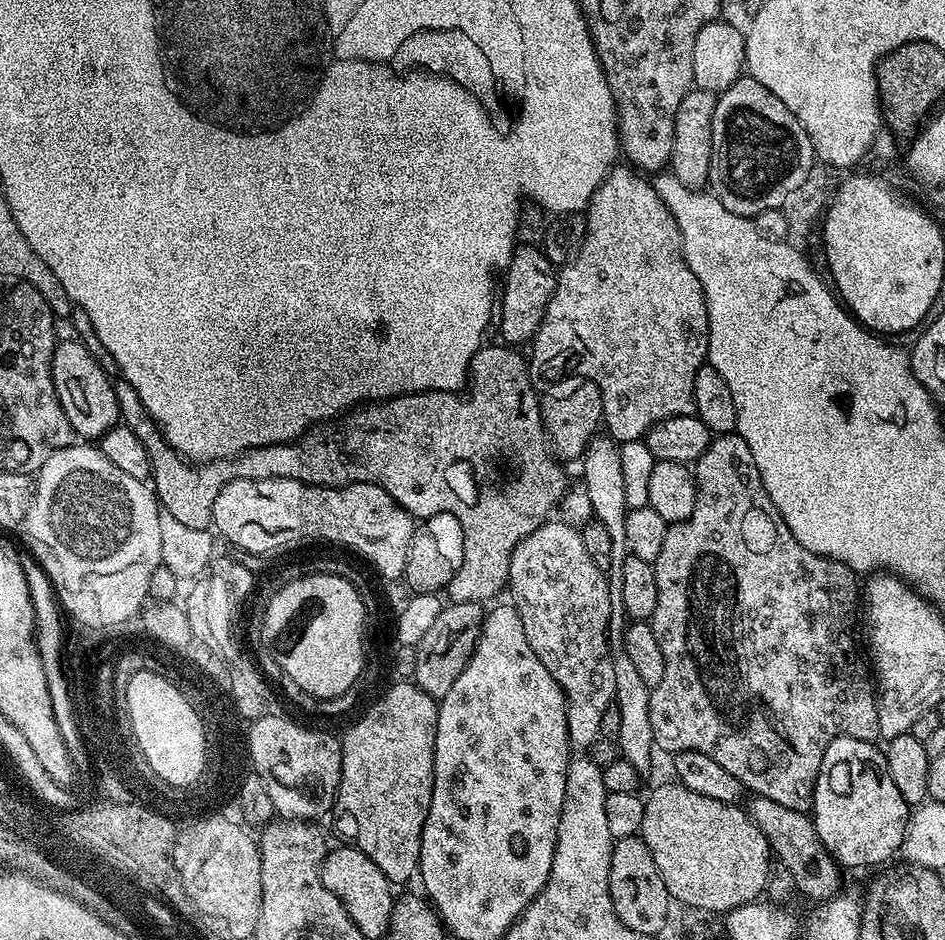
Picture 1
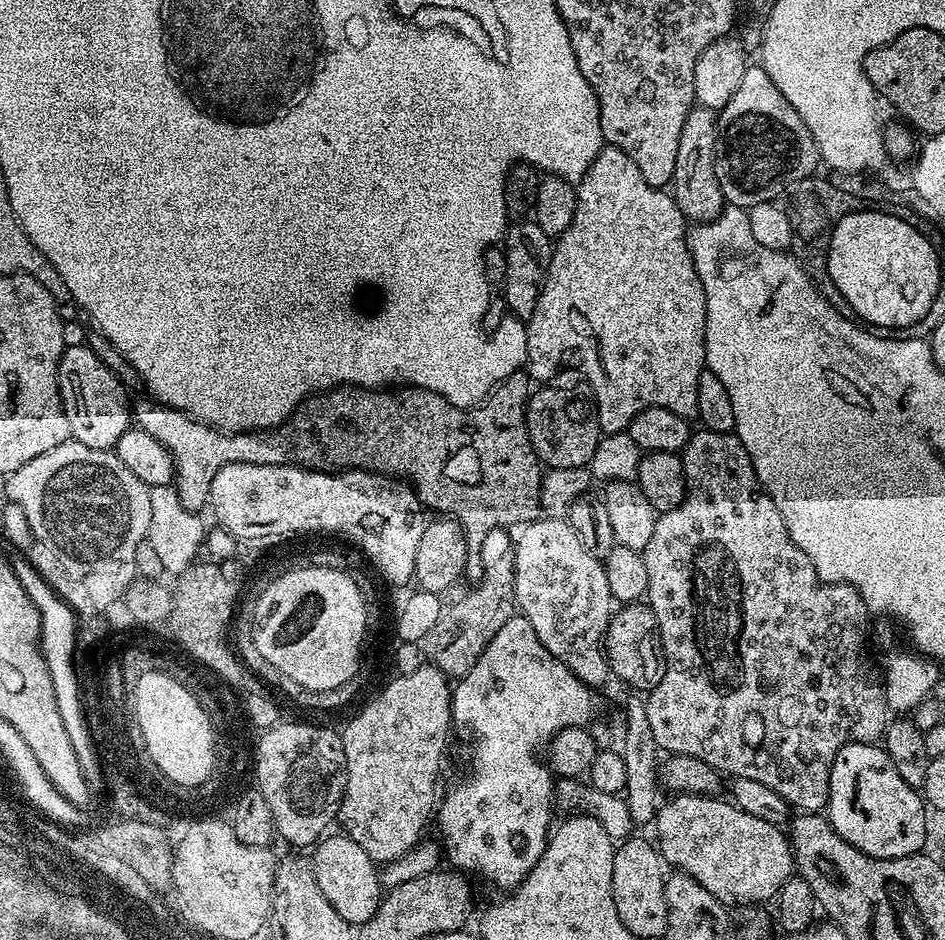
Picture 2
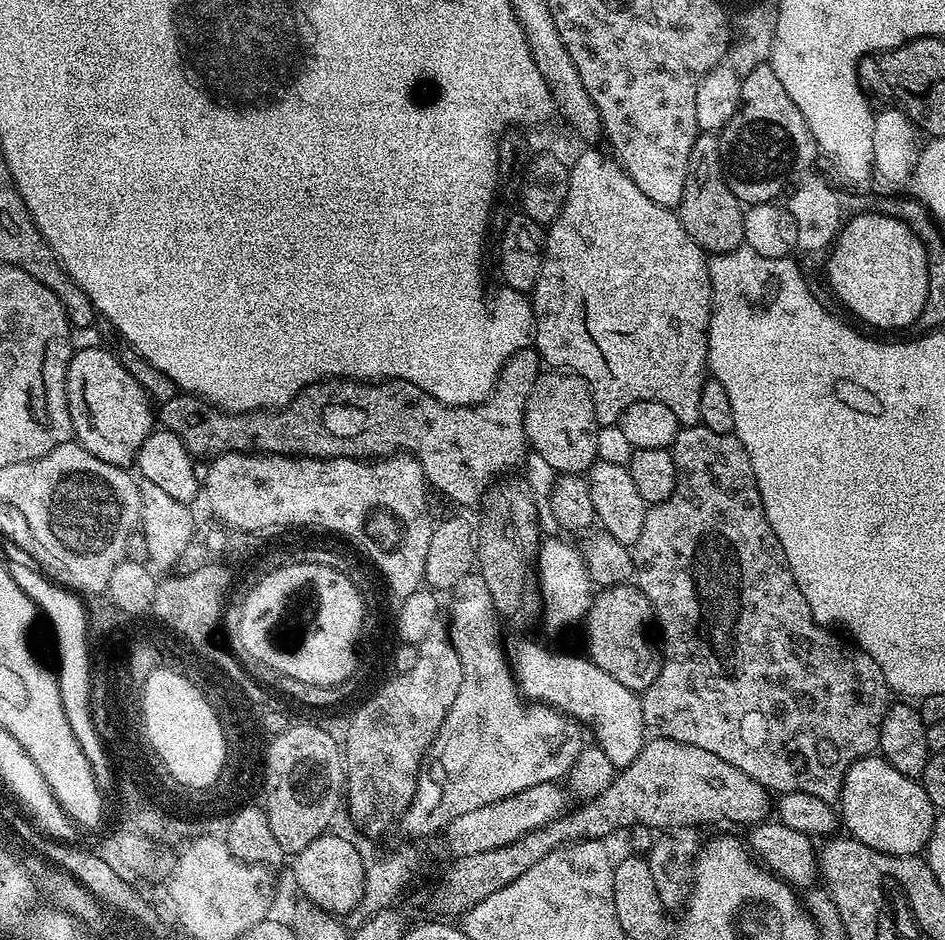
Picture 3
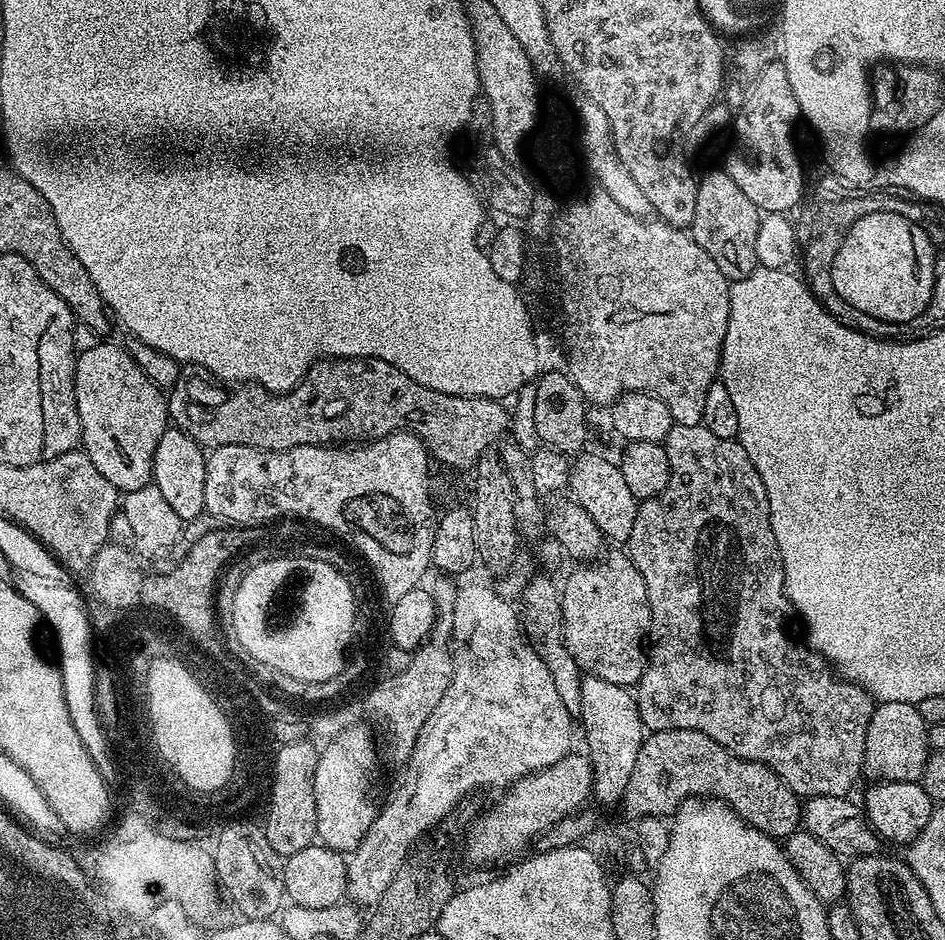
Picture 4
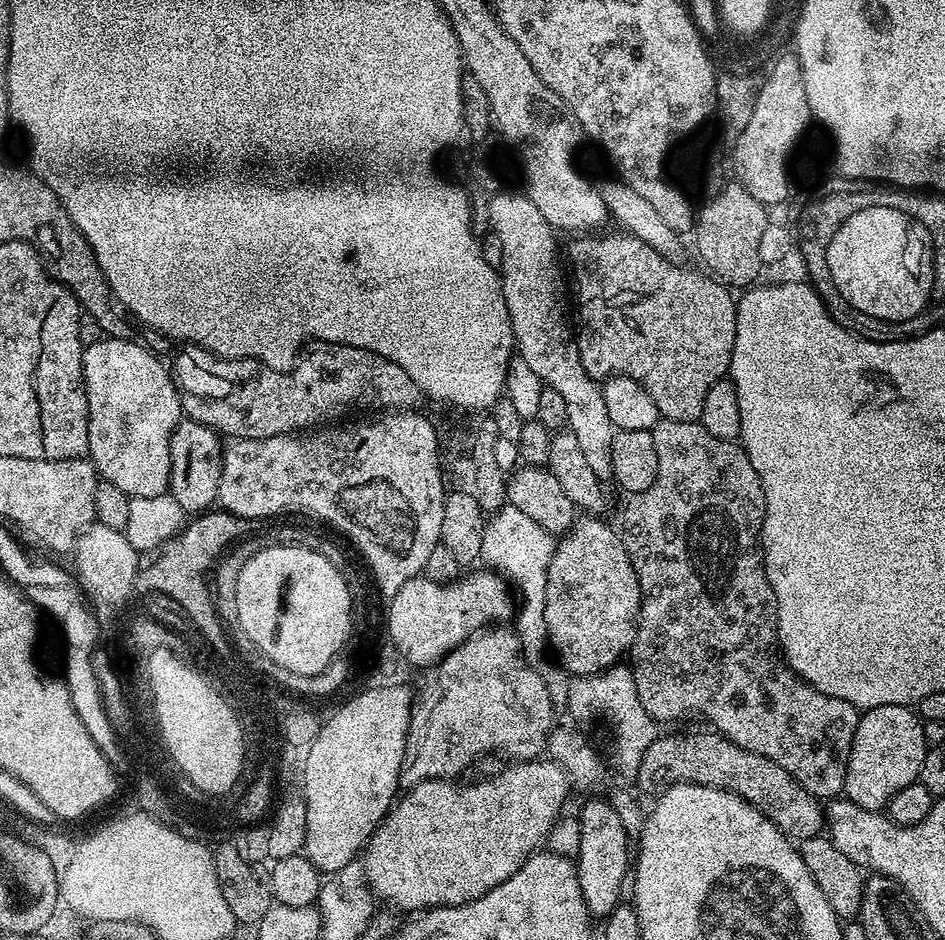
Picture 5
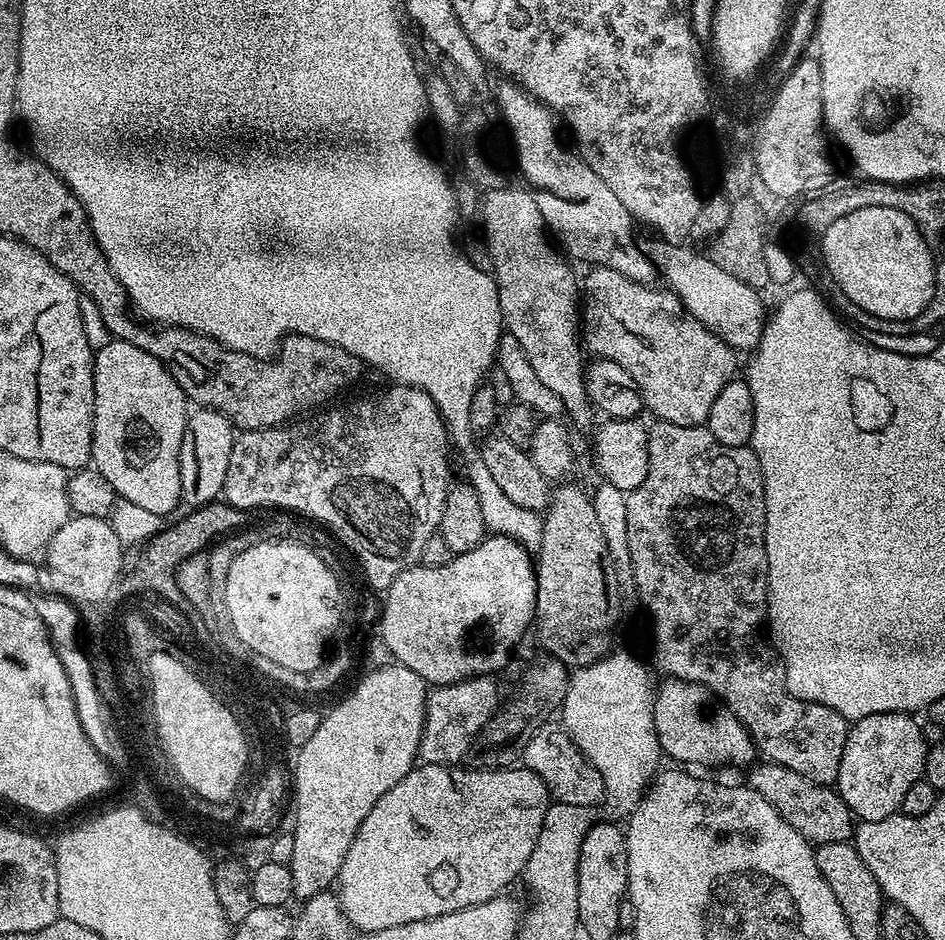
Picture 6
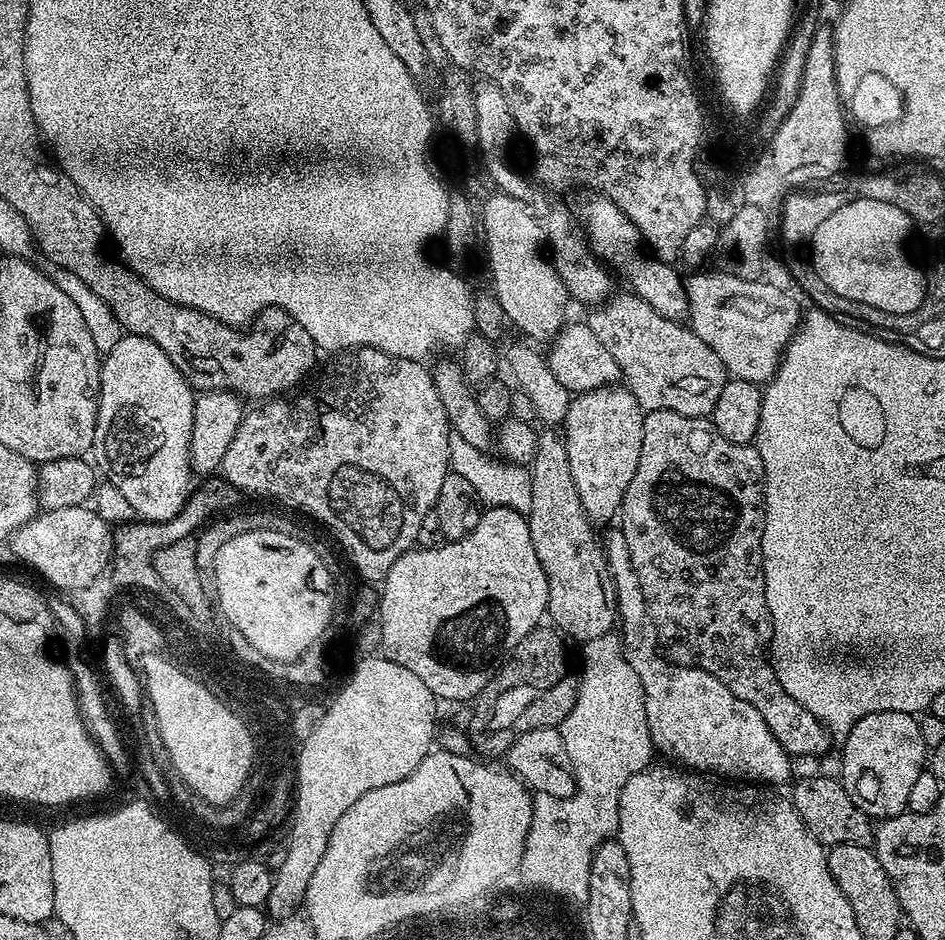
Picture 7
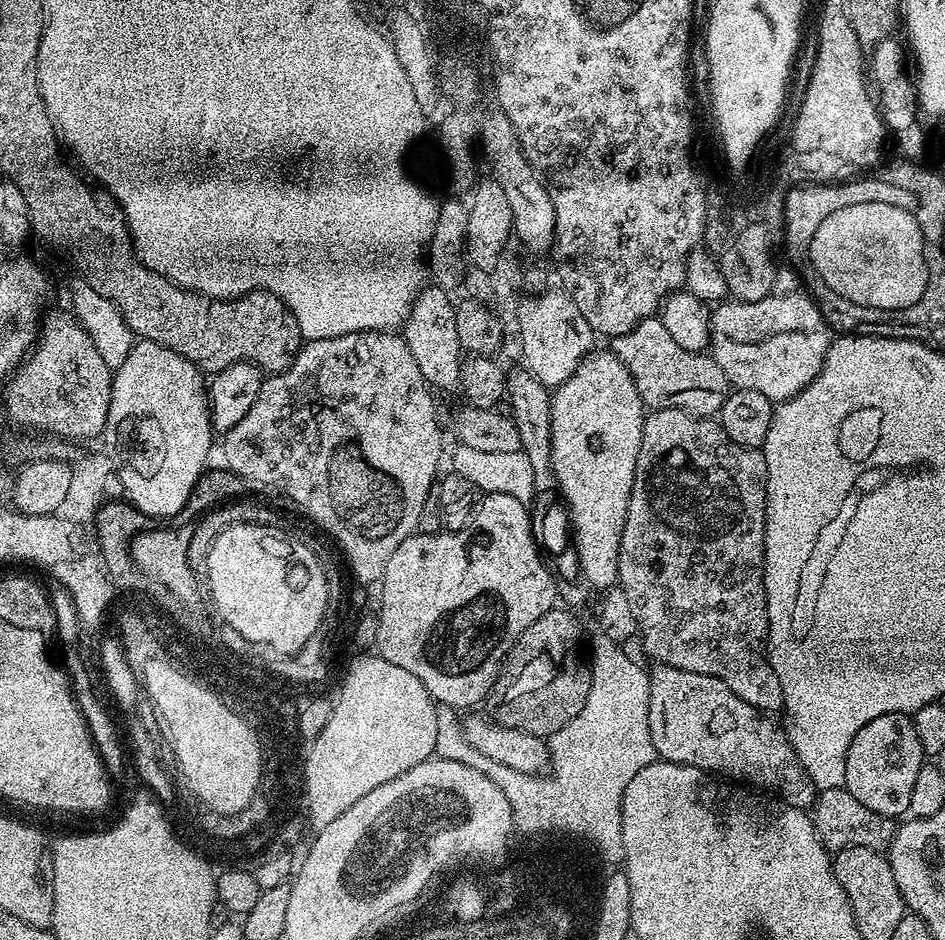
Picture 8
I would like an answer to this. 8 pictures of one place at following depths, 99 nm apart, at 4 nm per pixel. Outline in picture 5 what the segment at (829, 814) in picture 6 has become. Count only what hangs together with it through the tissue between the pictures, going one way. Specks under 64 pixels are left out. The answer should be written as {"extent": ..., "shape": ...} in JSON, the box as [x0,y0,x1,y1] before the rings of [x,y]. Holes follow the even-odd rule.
{"extent":[638,730,826,842],"shape":[[[715,730],[707,731],[692,732],[689,736],[684,732],[677,736],[657,735],[650,750],[642,756],[638,771],[641,786],[663,790],[670,784],[701,784],[733,792],[762,810],[762,814],[766,814],[766,818],[770,818],[770,822],[774,822],[774,826],[778,826],[778,830],[793,842],[825,831],[826,812],[821,801],[810,795],[789,772],[782,770],[778,762],[742,750],[742,746],[730,742]]]}

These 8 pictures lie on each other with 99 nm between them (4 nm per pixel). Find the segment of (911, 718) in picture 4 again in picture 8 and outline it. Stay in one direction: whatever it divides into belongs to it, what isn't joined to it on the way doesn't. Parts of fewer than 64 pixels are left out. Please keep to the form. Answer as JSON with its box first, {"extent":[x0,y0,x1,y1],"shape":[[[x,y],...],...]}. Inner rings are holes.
{"extent":[844,712,926,818],"shape":[[[902,712],[882,714],[882,718],[874,718],[874,722],[866,722],[858,734],[854,734],[854,742],[850,742],[850,750],[846,754],[846,782],[844,787],[862,806],[883,816],[900,818],[908,812],[910,793],[914,791],[914,782],[918,779],[918,770],[926,762],[922,742],[918,742],[918,730],[914,730],[911,715]]]}

